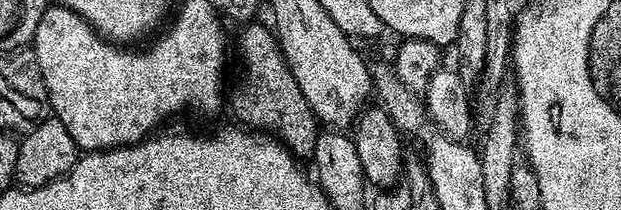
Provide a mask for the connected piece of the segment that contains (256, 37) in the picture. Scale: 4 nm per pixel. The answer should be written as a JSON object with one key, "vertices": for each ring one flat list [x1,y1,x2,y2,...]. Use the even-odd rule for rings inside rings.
{"vertices":[[251,21,239,35,239,63,243,72,235,83,235,88,229,91,229,107,235,110,235,115,244,128,256,133,266,133,279,140,296,159,310,160,315,154,315,142,321,130,321,124,316,119,313,109,309,109,309,101,305,101,305,93,301,93,301,85,297,85,297,77,293,77,293,69,289,61,283,56,279,48,279,40,270,26,262,27,261,24]]}

